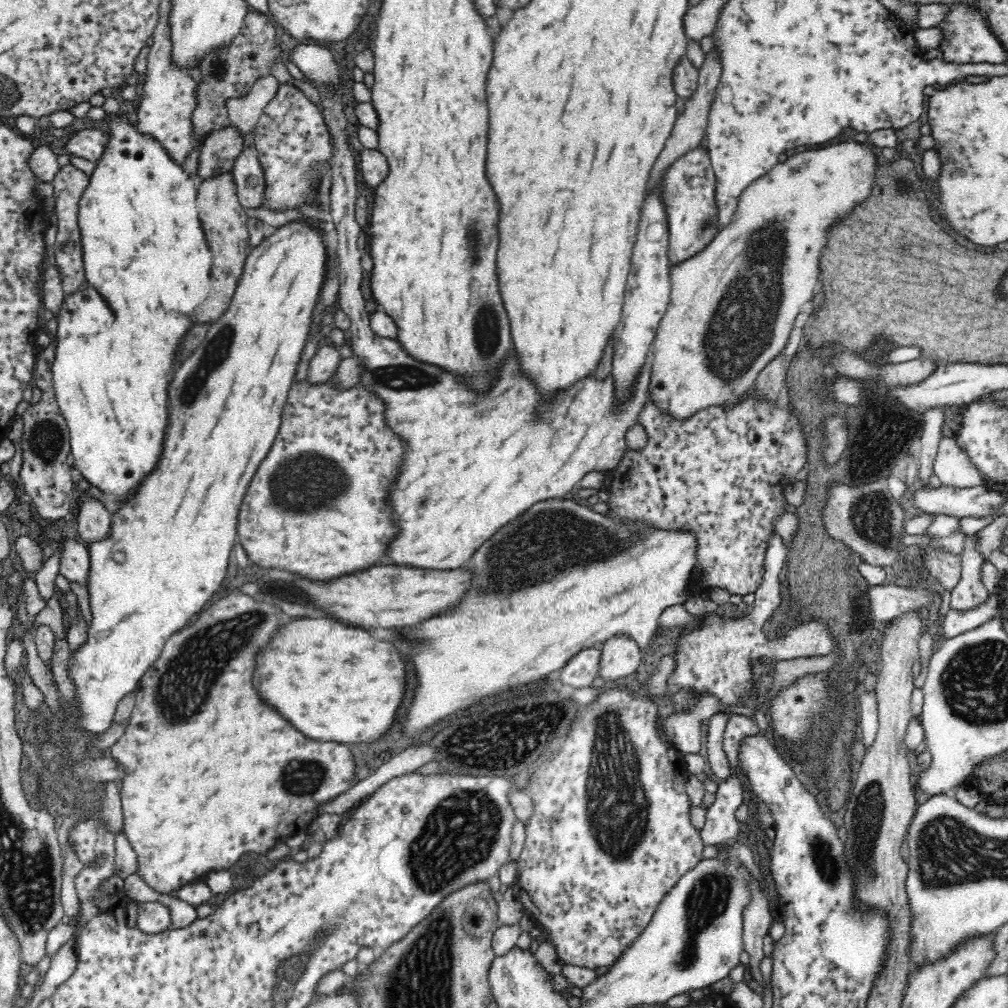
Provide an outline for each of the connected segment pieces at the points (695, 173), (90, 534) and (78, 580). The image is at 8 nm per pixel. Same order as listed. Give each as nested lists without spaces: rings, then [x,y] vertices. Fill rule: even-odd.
[[[700,143],[683,155],[665,171],[657,184],[657,194],[668,223],[668,256],[672,265],[702,252],[708,244],[712,243],[722,228],[719,219],[716,177],[706,145]]]
[[[83,496],[77,519],[79,535],[88,545],[110,538],[112,514],[98,498]]]
[[[65,538],[60,540],[62,558],[60,558],[60,574],[68,579],[71,585],[88,588],[90,574],[90,551],[76,540]]]

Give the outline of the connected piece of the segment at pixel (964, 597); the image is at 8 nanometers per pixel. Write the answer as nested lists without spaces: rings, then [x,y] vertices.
[[[968,536],[966,548],[962,552],[961,576],[956,586],[952,588],[950,609],[971,610],[984,604],[990,598],[990,593],[982,581],[982,564],[987,560],[975,551],[975,538]]]

